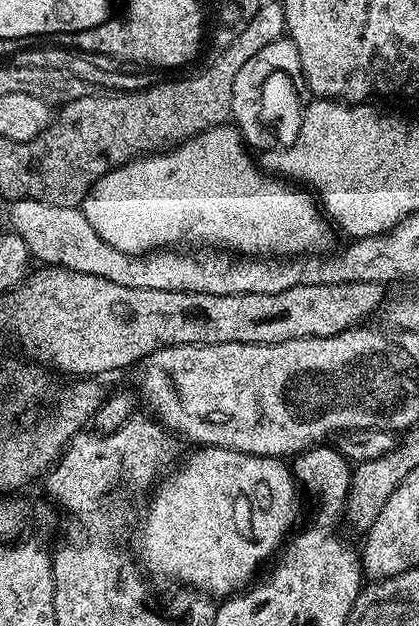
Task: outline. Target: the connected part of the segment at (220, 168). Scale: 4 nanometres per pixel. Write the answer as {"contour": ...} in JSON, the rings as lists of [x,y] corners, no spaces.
{"contour":[[[225,124],[205,130],[187,142],[163,152],[133,158],[125,166],[110,171],[95,182],[82,203],[86,220],[114,248],[126,254],[147,254],[157,248],[176,248],[180,242],[193,242],[196,248],[231,250],[245,256],[272,255],[285,260],[305,252],[324,252],[333,231],[317,199],[307,189],[269,176],[252,163],[246,147],[240,143],[241,131]]]}

